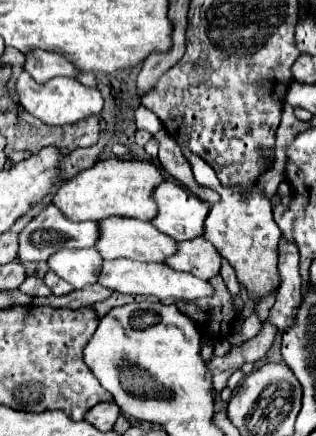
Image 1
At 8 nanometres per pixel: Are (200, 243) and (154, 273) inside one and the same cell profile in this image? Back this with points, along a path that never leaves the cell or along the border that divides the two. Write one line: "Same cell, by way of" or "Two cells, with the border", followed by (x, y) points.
Two cells, with the border (165, 263), (168, 266), (171, 266), (174, 270), (180, 272), (189, 272), (190, 274), (196, 276), (196, 278), (201, 278), (202, 280), (209, 281)

